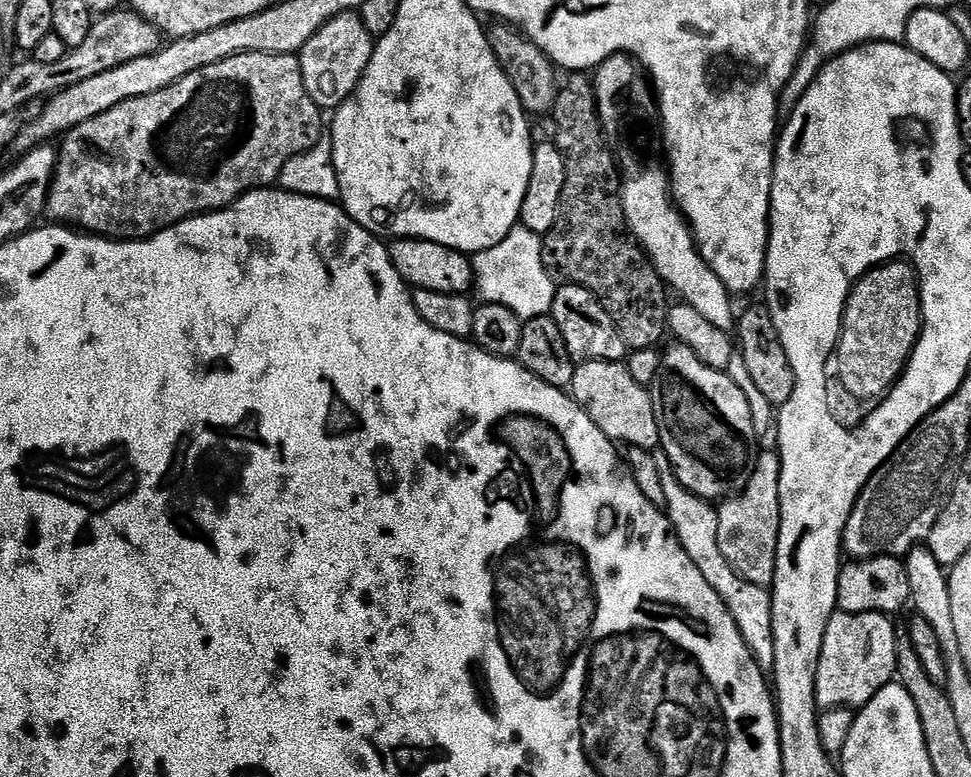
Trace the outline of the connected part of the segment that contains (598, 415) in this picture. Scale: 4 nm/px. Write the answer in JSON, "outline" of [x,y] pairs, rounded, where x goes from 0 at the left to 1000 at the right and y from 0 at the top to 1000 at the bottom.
{"outline":[[[604,463],[592,470],[587,508],[597,526],[610,539],[612,548],[635,573],[647,577],[675,578],[682,562],[682,552],[676,538],[670,503],[657,493],[649,481],[646,467],[632,463]]]}

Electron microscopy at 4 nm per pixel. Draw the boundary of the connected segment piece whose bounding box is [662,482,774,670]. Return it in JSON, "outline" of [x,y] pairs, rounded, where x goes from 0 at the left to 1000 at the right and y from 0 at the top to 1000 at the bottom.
{"outline":[[[682,620],[682,636],[686,636],[686,663],[704,707],[711,713],[715,728],[723,734],[723,744],[744,770],[752,785],[768,831],[784,860],[794,862],[797,857],[797,821],[795,820],[795,768],[792,758],[782,757],[759,741],[754,726],[739,703],[739,658],[727,651],[720,638],[714,638],[702,620]]]}

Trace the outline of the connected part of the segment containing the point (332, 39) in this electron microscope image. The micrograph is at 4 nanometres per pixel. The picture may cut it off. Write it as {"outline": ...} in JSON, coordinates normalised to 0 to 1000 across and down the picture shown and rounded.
{"outline":[[[370,14],[348,18],[309,63],[309,89],[319,126],[331,142],[345,142],[355,134],[369,111],[383,73],[385,48],[377,39]]]}

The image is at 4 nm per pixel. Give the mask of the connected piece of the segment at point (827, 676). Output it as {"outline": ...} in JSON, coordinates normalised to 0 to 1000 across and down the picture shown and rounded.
{"outline":[[[861,786],[851,806],[847,842],[840,858],[840,905],[846,912],[885,914],[912,882],[920,879],[925,865],[925,828],[920,794],[909,788]]]}

